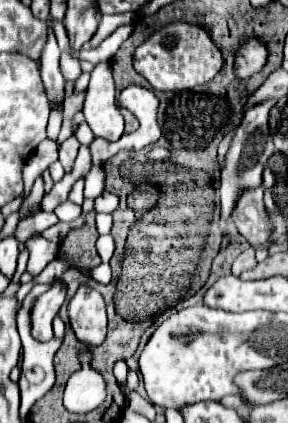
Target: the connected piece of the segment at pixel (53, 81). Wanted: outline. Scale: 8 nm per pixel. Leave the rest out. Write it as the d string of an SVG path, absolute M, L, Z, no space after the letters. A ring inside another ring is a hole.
M48 21L48 39L40 59L40 73L42 81L50 99L50 105L56 101L64 101L64 75L60 75L60 49L54 37L54 31Z

